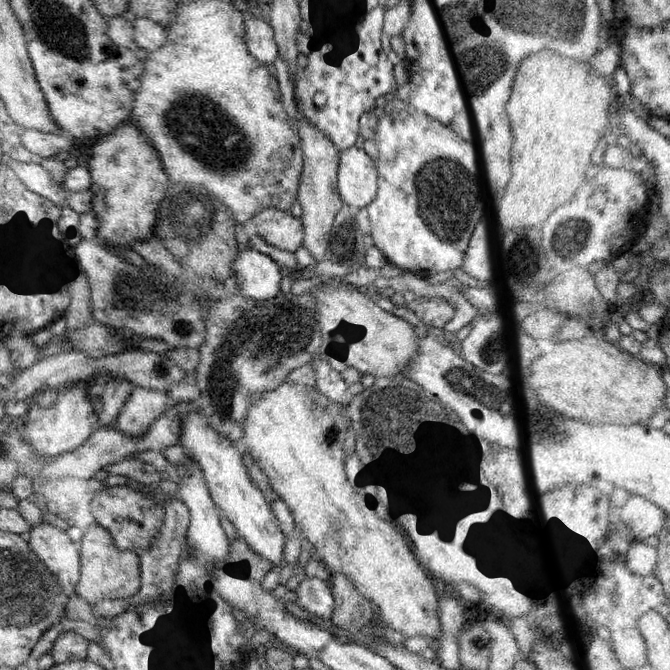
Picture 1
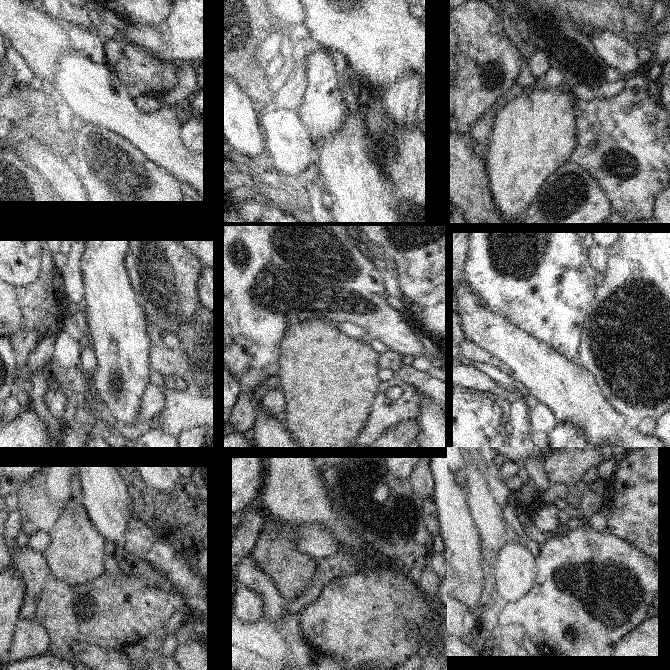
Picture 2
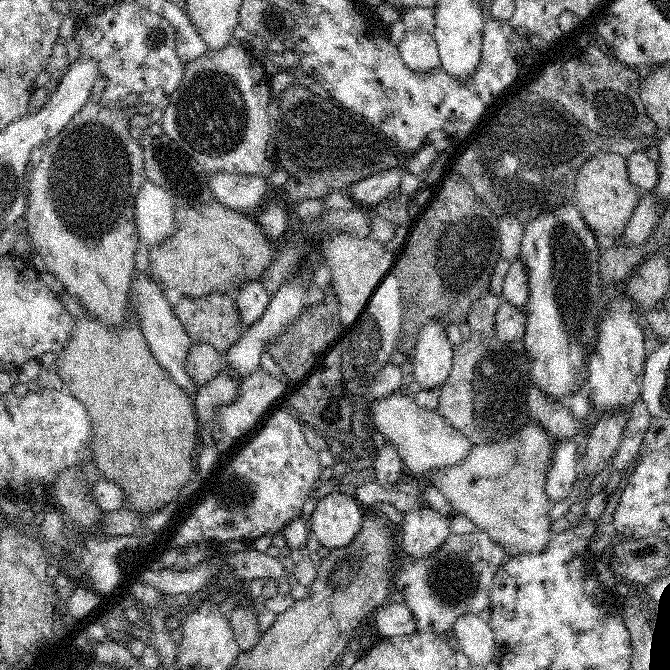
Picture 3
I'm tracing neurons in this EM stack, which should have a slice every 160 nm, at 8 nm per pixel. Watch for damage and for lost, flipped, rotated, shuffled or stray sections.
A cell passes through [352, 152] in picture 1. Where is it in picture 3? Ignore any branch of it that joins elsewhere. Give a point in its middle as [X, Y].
[336, 517]

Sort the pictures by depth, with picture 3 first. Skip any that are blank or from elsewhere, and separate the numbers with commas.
3, 2, 1

